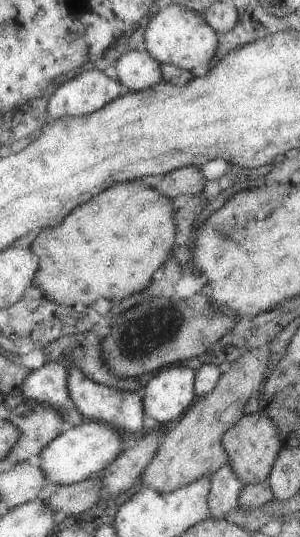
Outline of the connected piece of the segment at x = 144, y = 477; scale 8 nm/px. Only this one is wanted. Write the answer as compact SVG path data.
M257 348L247 350L231 362L228 369L223 370L221 373L215 387L207 395L195 398L179 421L168 424L165 435L161 438L155 454L147 463L145 469L141 471L139 479L141 478L142 485L161 493L169 493L178 487L187 485L189 482L197 481L200 477L209 477L225 464L227 455L223 453L221 437L243 415L241 408L245 405L247 399L258 395L258 389L261 387L263 379L265 379L265 373L268 373L267 365L269 365L269 350L265 349L261 353Z

